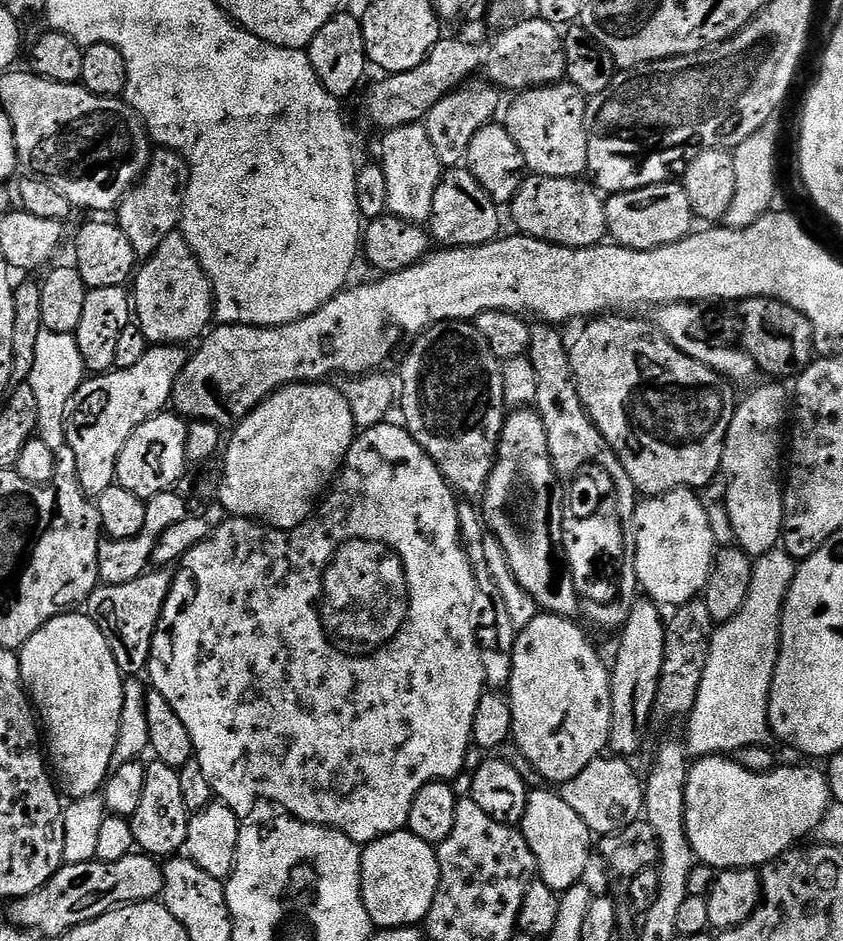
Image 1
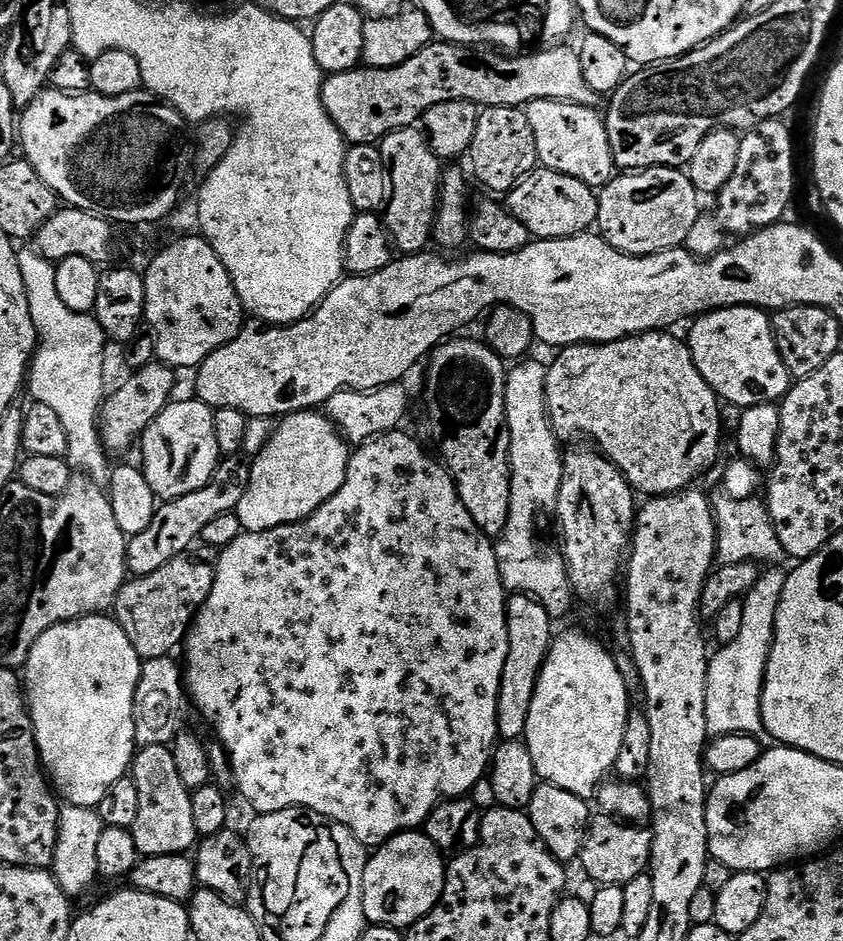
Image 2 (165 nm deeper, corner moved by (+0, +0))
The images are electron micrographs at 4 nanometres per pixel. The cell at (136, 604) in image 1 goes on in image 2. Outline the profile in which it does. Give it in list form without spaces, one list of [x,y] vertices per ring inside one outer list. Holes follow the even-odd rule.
[[[196,546],[187,554],[166,562],[162,570],[129,579],[120,587],[114,618],[122,630],[126,630],[126,638],[130,638],[130,646],[138,650],[141,661],[172,656],[175,648],[177,651],[183,645],[196,613],[214,586],[217,559],[217,549]]]

